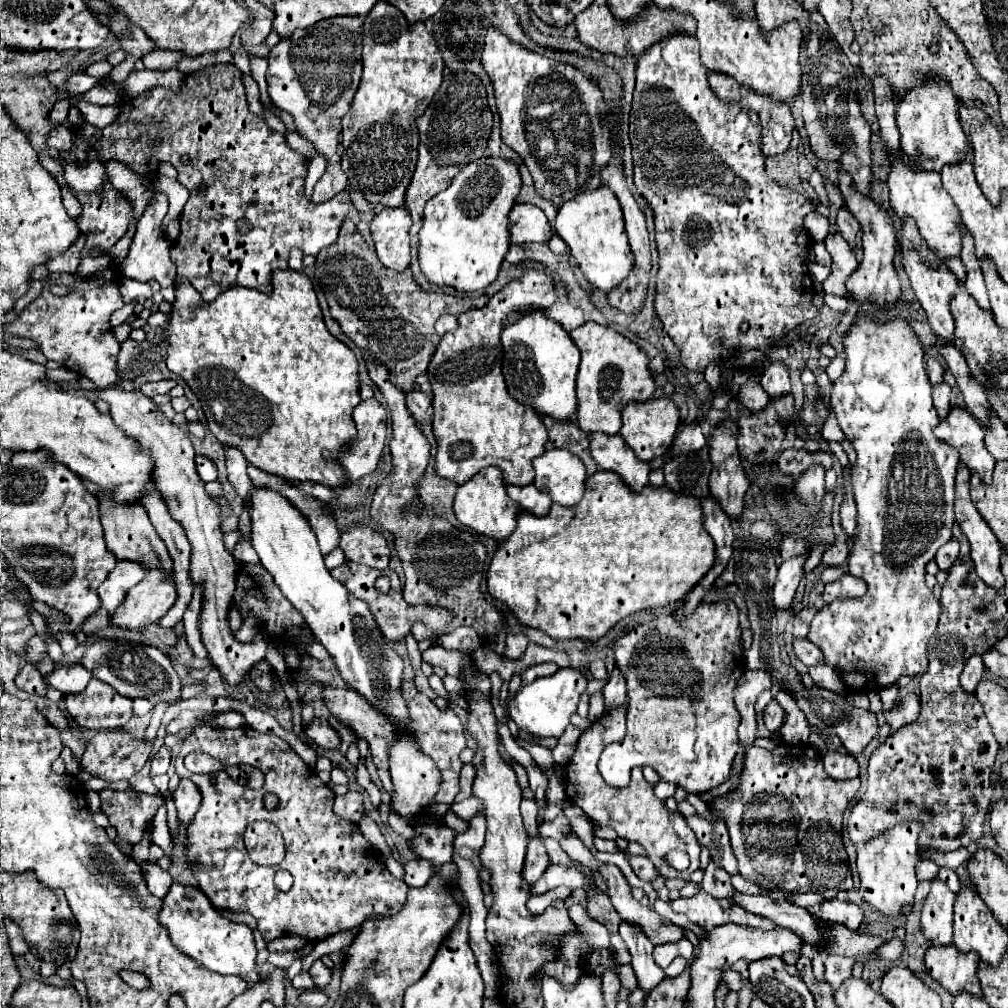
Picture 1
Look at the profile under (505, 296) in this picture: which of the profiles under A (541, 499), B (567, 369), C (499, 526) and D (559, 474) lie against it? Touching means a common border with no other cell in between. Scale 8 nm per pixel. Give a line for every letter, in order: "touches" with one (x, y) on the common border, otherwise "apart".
A: touches (519, 485)
B: touches (503, 376)
C: touches (482, 469)
D: touches (532, 463)

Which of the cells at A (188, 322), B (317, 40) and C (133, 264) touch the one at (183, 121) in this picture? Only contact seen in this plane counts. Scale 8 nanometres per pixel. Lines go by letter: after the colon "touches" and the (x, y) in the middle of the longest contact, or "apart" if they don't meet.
A: touches (233, 286)
B: touches (329, 200)
C: touches (174, 263)

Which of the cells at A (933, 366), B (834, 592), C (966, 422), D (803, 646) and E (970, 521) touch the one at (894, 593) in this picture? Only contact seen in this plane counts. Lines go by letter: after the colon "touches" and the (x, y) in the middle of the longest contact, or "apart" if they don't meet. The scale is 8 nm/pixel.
A: touches (927, 373)
B: touches (861, 579)
C: touches (945, 442)
D: touches (817, 647)
E: touches (954, 492)

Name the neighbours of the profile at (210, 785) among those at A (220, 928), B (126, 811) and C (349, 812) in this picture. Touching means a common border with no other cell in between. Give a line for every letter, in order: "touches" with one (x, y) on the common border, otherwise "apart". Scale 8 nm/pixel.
A: touches (209, 899)
B: apart
C: touches (339, 815)

